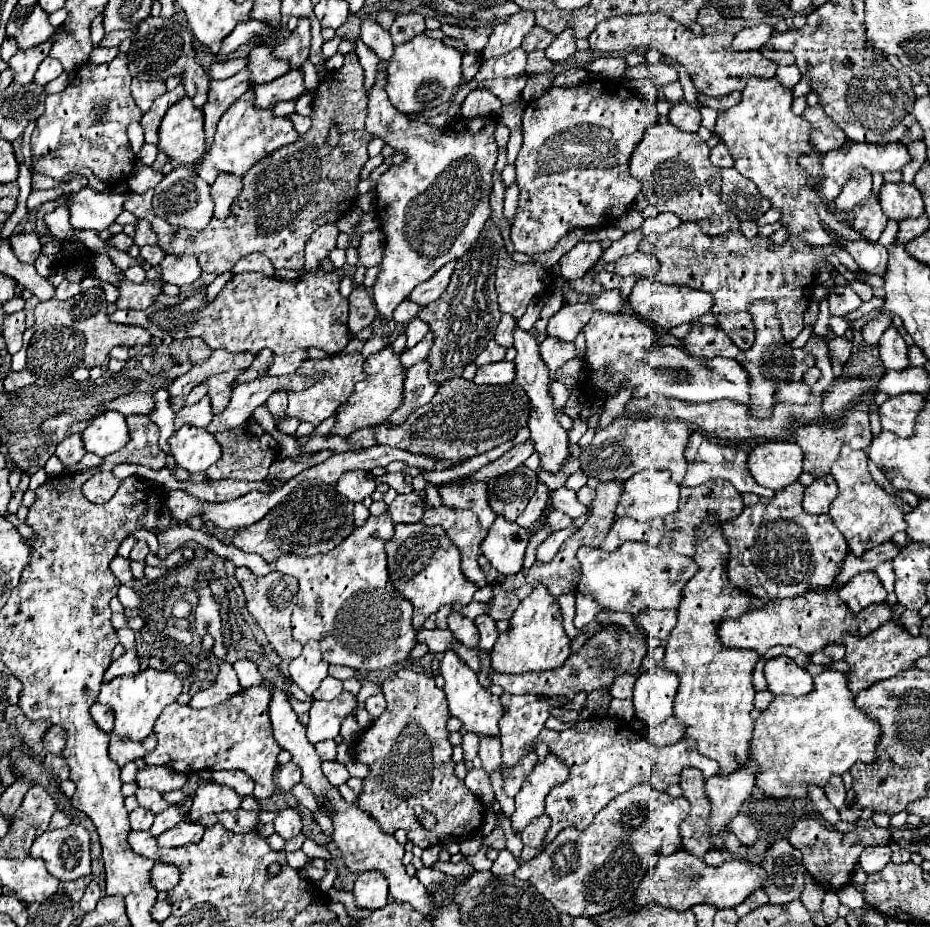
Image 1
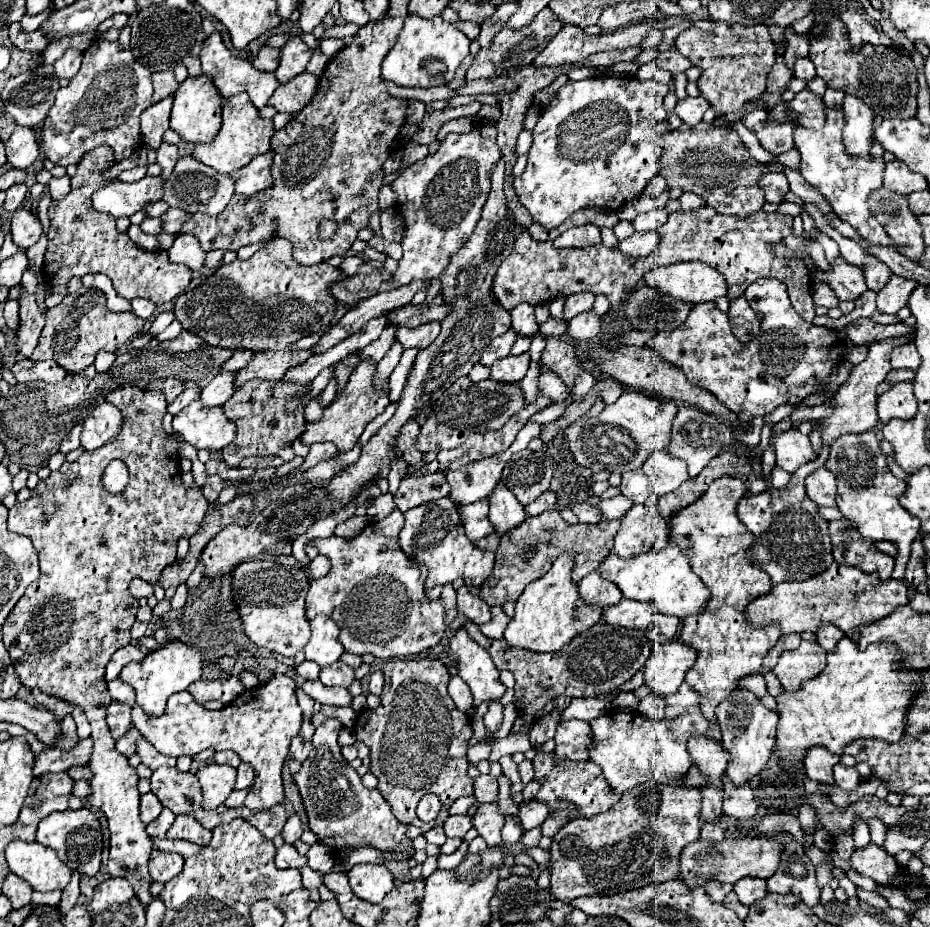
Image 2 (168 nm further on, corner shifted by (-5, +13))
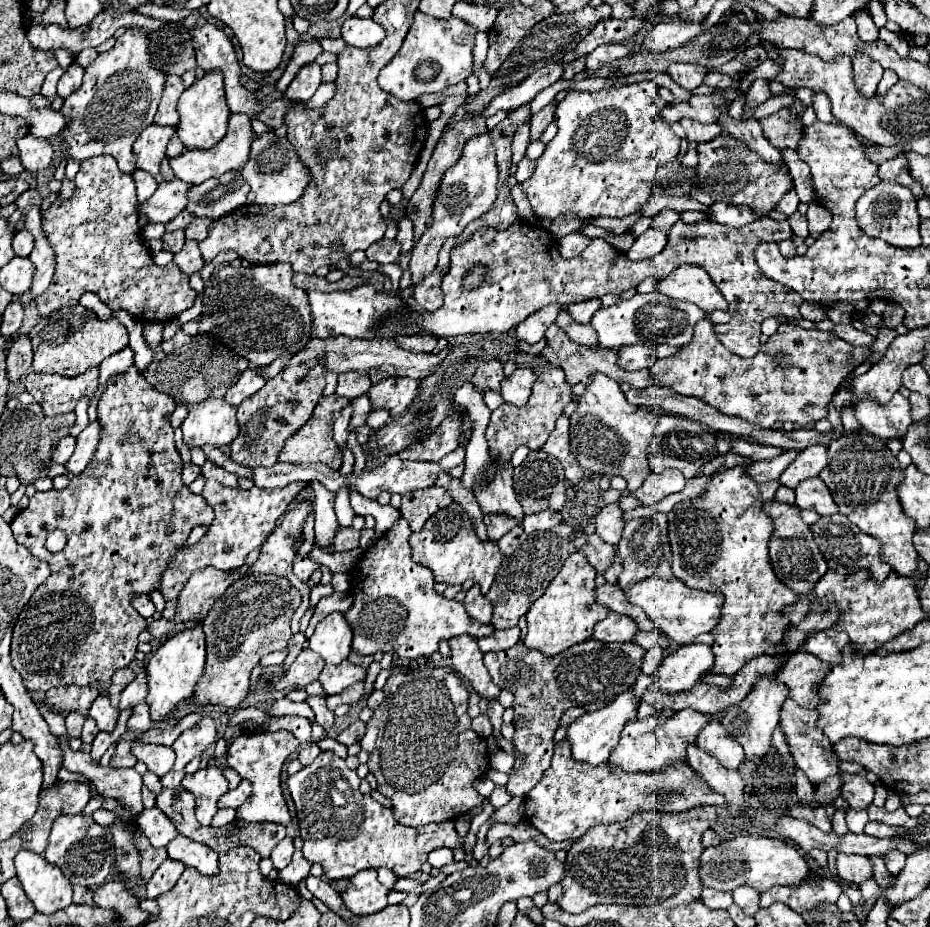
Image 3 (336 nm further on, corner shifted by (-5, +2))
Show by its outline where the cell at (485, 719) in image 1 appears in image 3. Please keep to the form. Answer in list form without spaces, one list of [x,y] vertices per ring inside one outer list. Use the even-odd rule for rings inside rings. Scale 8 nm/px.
[[[462,635],[456,639],[450,639],[452,649],[452,667],[454,671],[468,683],[472,689],[484,697],[484,699],[496,699],[500,695],[500,687],[490,679],[488,669],[482,663],[482,651],[476,647],[476,639]]]

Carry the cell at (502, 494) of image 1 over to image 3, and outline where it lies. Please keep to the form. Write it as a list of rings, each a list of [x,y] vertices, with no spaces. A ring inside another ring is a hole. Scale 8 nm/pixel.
[[[532,451],[518,467],[514,467],[514,491],[524,513],[544,509],[560,511],[564,507],[566,479],[556,457],[544,451]]]

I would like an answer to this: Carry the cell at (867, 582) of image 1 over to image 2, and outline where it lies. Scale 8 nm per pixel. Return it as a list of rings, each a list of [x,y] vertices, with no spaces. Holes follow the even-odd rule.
[[[846,516],[840,520],[832,520],[828,524],[828,532],[832,536],[832,552],[836,562],[852,564],[868,574],[878,572],[882,580],[888,580],[894,568],[894,558],[876,550],[874,542],[860,538],[856,526]]]

